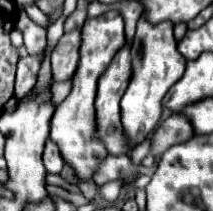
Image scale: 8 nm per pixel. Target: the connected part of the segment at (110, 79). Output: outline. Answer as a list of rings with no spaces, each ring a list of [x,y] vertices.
[[[123,46],[117,52],[117,58],[109,64],[109,68],[99,78],[97,100],[95,100],[95,120],[97,130],[95,136],[109,154],[129,154],[123,140],[123,128],[119,120],[119,102],[131,78],[131,58],[129,46]]]

